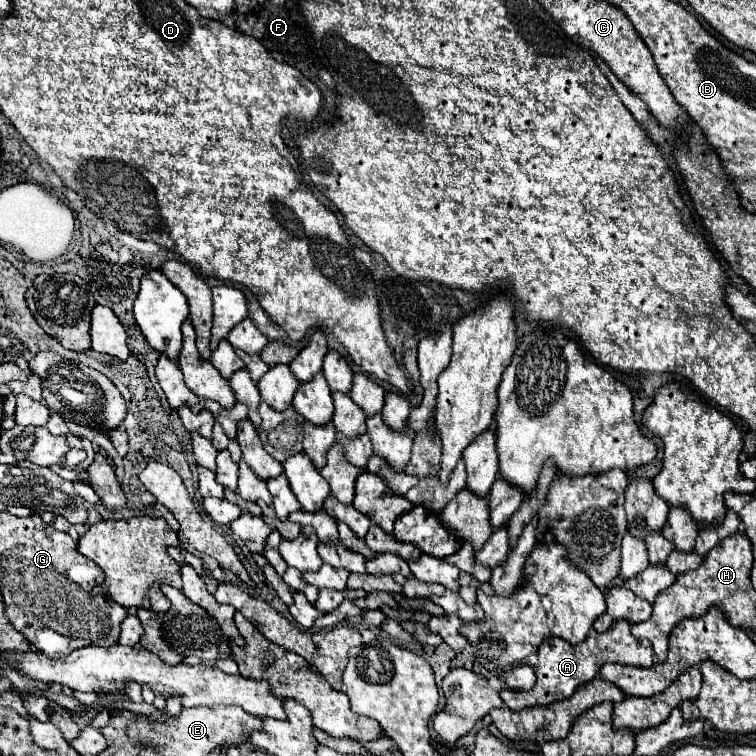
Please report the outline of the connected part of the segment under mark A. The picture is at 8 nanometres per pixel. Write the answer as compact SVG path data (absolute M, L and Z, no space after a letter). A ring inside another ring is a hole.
M617 620L611 624L607 632L589 632L587 638L579 644L569 644L561 638L545 638L537 650L537 684L527 690L501 690L503 702L511 710L521 710L529 706L549 706L557 698L569 698L573 690L577 690L581 684L593 680L599 674L599 668L607 662L619 662L629 666L653 666L653 646L649 646L649 640L637 640L631 634L631 624L625 620Z

